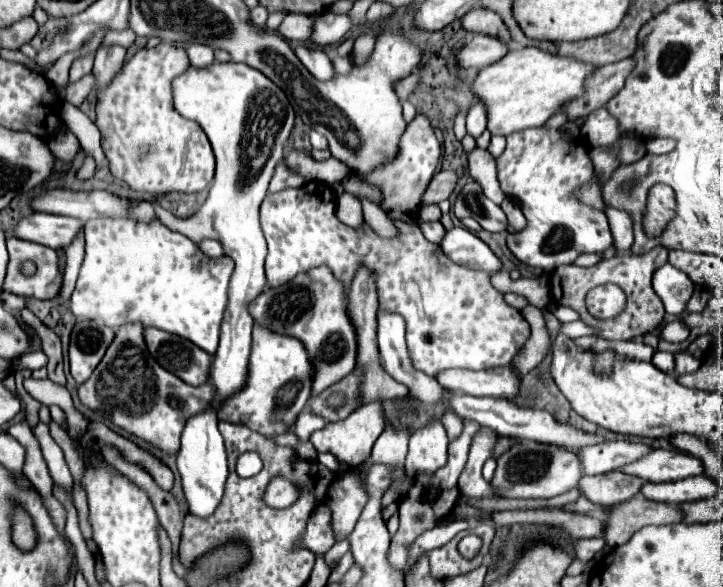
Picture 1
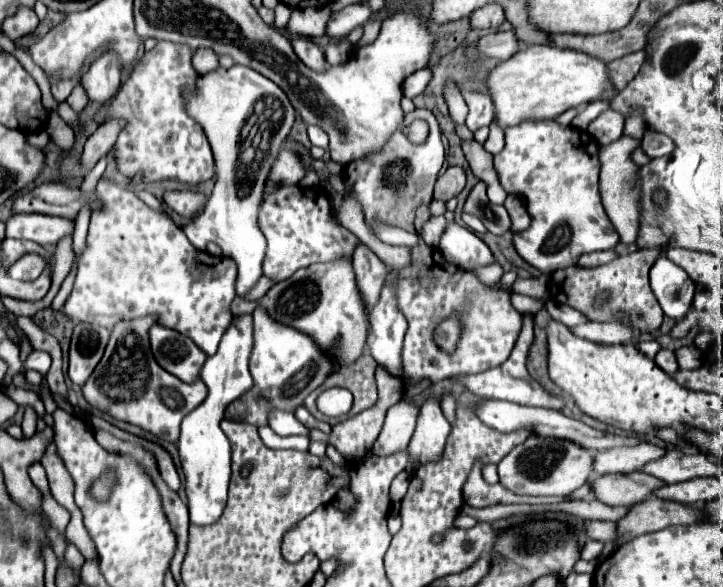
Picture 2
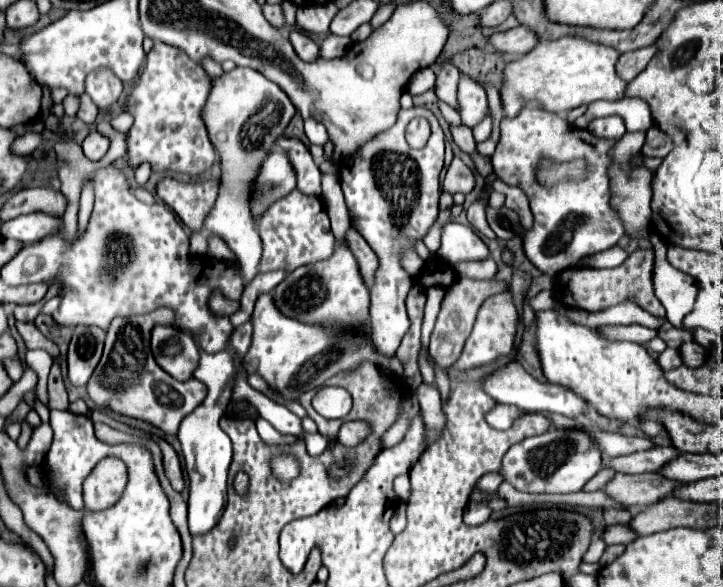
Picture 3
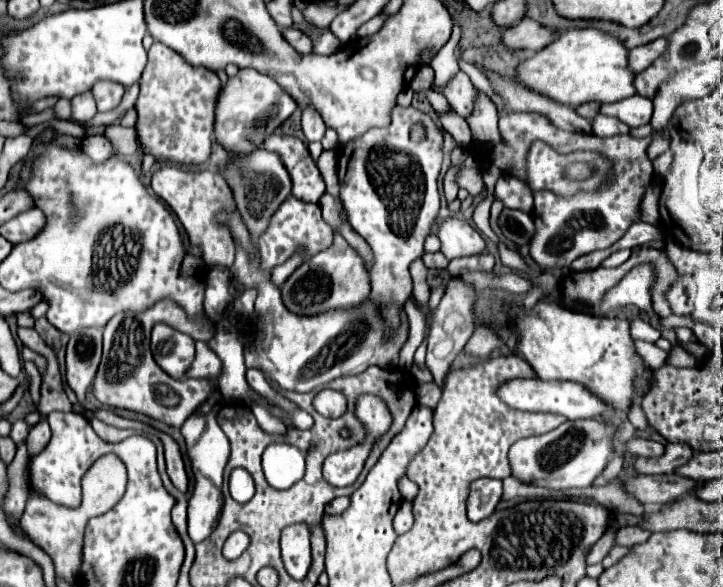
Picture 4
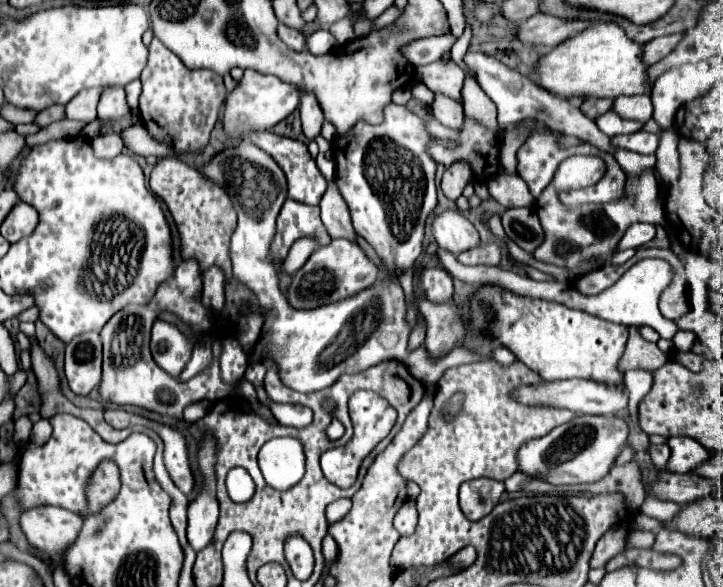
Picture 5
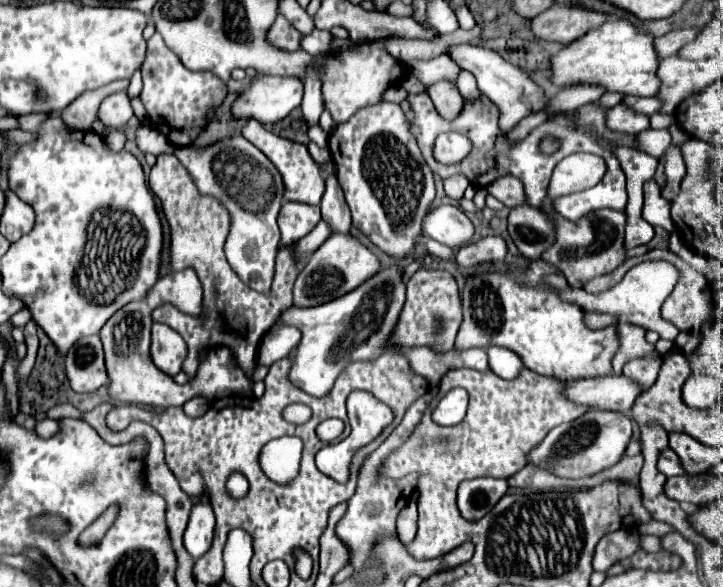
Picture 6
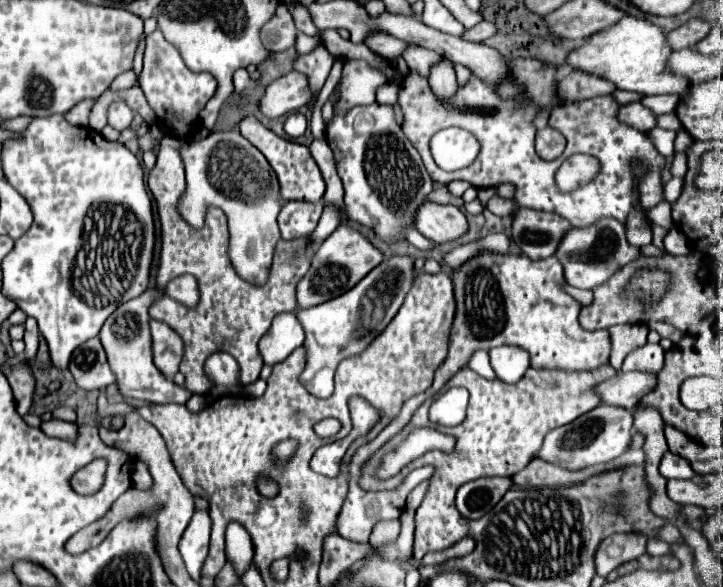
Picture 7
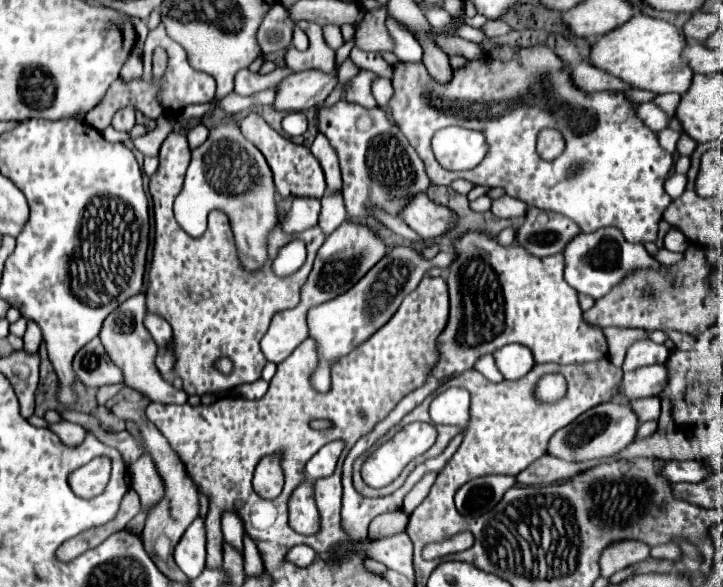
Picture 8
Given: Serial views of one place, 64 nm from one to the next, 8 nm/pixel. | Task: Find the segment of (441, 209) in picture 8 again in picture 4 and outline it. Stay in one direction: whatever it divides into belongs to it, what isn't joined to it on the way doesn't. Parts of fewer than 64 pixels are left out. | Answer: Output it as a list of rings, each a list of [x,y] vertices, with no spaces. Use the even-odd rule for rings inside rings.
[[[446,218],[438,226],[438,238],[442,242],[440,252],[446,256],[446,260],[462,258],[462,256],[476,256],[486,252],[484,238],[466,222],[460,218]]]

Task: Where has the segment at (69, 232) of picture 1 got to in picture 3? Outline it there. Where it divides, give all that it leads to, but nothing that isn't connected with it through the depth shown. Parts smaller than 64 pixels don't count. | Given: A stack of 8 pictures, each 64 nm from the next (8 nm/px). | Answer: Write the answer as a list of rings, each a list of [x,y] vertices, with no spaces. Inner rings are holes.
[[[32,212],[32,214],[16,216],[6,224],[2,224],[2,236],[20,240],[24,244],[32,244],[58,232],[60,228],[62,228],[62,218],[48,216],[44,212]]]

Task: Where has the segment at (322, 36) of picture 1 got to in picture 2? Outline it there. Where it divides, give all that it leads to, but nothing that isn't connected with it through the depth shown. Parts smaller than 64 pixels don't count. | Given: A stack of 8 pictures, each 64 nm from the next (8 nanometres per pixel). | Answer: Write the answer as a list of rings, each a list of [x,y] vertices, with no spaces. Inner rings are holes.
[[[354,4],[340,12],[334,12],[326,24],[326,36],[332,40],[340,40],[348,36],[356,26],[362,26],[370,16],[370,8],[364,4]]]

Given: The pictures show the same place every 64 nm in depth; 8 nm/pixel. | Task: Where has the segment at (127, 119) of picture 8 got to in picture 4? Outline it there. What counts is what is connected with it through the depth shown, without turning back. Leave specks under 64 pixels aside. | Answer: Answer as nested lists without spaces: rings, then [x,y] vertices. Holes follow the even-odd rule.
[[[98,80],[90,92],[94,94],[94,100],[98,104],[98,110],[100,112],[106,112],[106,110],[112,110],[120,104],[122,96],[124,96],[124,86],[118,84],[118,82],[110,82],[110,80]]]

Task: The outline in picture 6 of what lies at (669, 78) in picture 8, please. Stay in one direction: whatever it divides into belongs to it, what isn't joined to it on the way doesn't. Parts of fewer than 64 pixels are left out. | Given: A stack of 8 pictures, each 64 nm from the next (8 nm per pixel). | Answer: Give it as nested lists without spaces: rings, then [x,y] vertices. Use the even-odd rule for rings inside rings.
[[[612,18],[600,28],[586,32],[578,40],[564,46],[550,58],[550,82],[558,88],[576,84],[596,84],[606,92],[618,92],[628,96],[656,96],[660,80],[656,76],[658,58],[654,50],[654,36],[640,32],[630,22]]]

